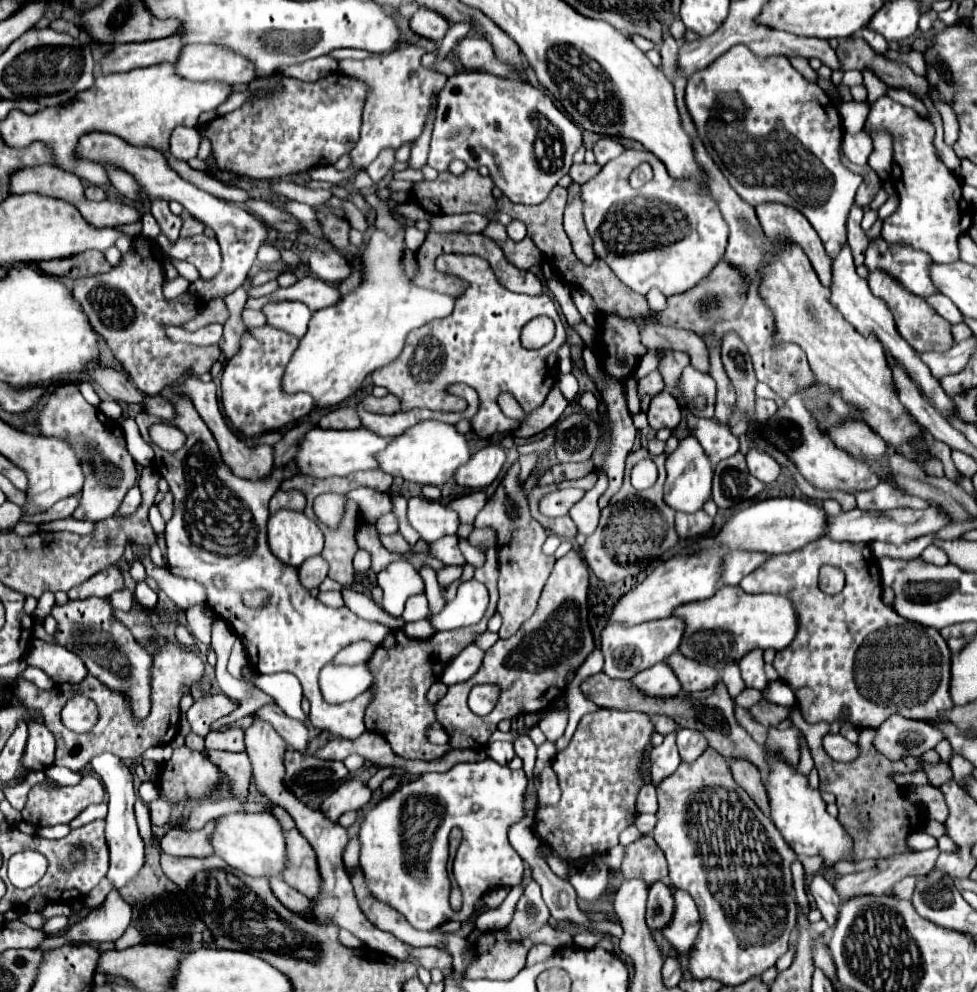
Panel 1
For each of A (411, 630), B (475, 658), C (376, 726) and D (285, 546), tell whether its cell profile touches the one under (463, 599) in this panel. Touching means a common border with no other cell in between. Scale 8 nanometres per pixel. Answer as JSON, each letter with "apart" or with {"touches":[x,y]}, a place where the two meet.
{"A":{"touches":[431,625]},"B":"apart","C":{"touches":[481,618]},"D":"apart"}

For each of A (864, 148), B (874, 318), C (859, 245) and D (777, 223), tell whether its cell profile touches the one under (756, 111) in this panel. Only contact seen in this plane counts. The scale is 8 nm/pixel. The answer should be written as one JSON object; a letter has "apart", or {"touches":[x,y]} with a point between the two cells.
{"A":{"touches":[841,142]},"B":{"touches":[839,250]},"C":{"touches":[846,223]},"D":{"touches":[806,220]}}

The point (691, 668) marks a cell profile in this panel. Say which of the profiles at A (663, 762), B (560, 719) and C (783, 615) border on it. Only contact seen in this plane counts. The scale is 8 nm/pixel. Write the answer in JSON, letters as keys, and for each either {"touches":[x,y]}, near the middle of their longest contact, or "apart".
{"A":"apart","B":"apart","C":{"touches":[699,661]}}

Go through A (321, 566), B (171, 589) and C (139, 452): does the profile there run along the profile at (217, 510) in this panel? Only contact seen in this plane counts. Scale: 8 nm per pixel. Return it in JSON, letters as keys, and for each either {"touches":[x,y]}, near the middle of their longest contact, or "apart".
{"A":{"touches":[300,581]},"B":{"touches":[189,578]},"C":{"touches":[153,451]}}

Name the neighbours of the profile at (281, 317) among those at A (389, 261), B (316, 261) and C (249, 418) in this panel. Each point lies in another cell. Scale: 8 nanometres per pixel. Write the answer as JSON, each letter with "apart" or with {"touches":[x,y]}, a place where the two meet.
{"A":{"touches":[308,325]},"B":"apart","C":{"touches":[283,330]}}

